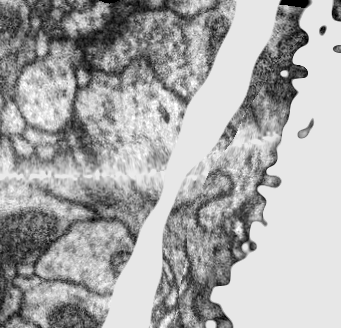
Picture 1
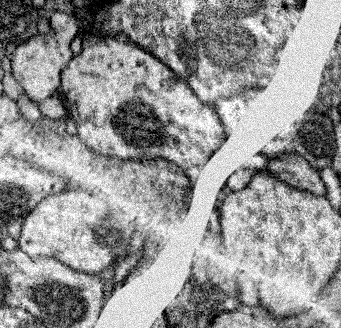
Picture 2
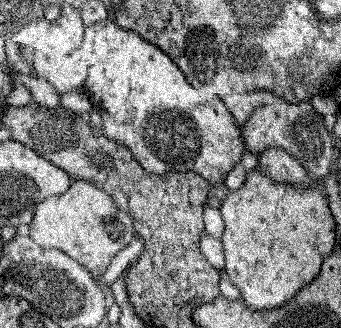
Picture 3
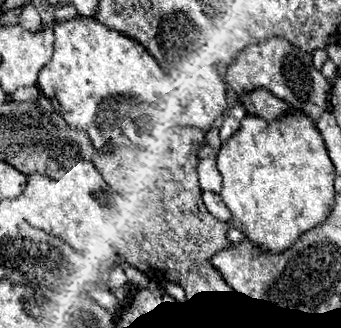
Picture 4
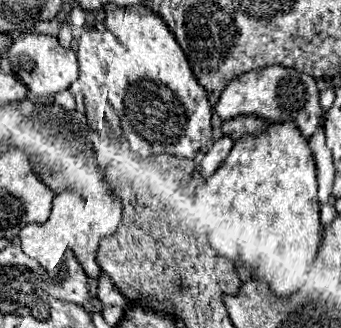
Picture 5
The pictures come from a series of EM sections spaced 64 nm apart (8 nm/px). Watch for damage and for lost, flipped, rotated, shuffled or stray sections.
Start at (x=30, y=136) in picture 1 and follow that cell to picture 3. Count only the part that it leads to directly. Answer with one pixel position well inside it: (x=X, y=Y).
(x=78, y=101)

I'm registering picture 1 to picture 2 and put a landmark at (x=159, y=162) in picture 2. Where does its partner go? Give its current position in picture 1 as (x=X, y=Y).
(x=220, y=180)

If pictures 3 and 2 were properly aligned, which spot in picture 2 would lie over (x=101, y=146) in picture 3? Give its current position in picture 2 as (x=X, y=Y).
(x=73, y=146)

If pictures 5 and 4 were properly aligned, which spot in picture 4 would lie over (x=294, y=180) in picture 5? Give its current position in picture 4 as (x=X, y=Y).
(x=311, y=157)

